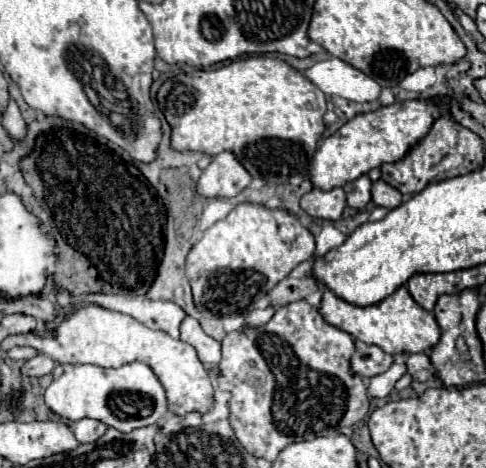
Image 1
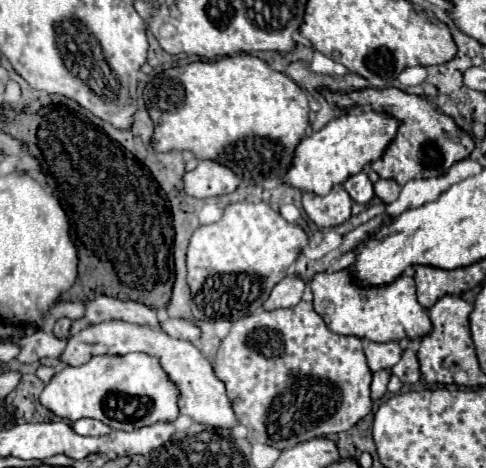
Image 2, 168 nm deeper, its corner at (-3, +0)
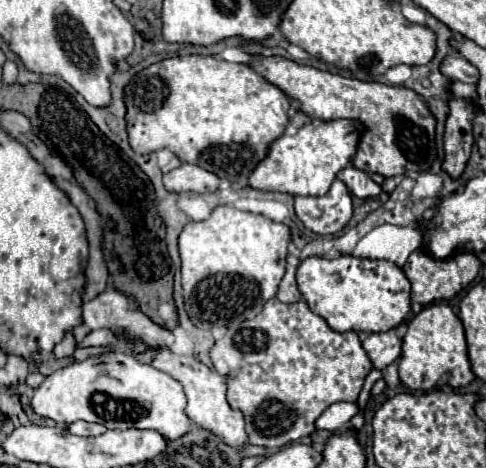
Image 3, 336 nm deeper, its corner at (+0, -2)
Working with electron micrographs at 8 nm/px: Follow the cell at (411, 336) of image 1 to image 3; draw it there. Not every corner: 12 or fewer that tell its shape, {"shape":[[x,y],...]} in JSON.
{"shape":[[305,258],[297,284],[335,332],[413,318],[393,262]]}

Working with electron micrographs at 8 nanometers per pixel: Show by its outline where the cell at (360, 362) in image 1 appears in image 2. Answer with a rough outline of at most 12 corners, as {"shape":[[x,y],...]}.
{"shape":[[368,342],[372,372],[390,370],[402,356],[398,342]]}

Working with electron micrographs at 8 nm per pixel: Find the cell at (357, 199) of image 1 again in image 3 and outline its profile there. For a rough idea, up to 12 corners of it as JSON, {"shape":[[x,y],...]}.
{"shape":[[347,166],[337,178],[353,196],[367,200],[381,194],[367,172]]}

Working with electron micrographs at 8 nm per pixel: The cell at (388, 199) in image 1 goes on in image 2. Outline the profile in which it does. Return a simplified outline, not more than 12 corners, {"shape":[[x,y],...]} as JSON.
{"shape":[[378,180],[376,196],[390,204],[400,196],[400,186],[394,180]]}

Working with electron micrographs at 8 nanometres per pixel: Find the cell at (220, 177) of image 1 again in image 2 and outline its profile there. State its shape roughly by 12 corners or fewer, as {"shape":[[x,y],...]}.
{"shape":[[200,160],[184,172],[184,192],[194,198],[230,194],[240,184],[230,168]]}

